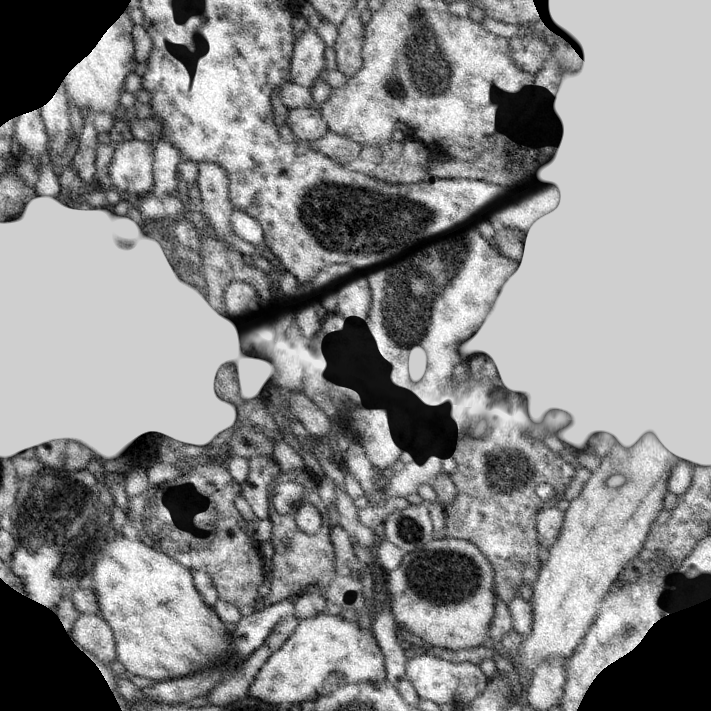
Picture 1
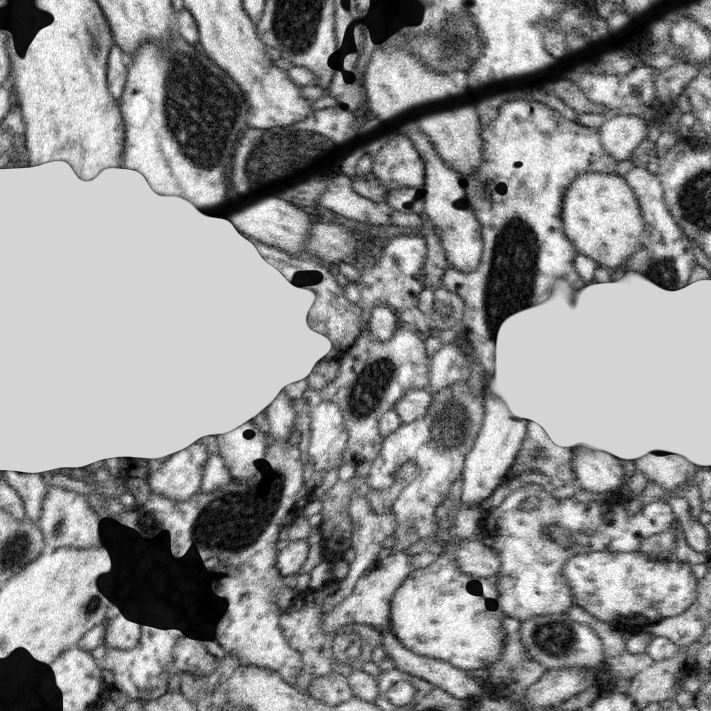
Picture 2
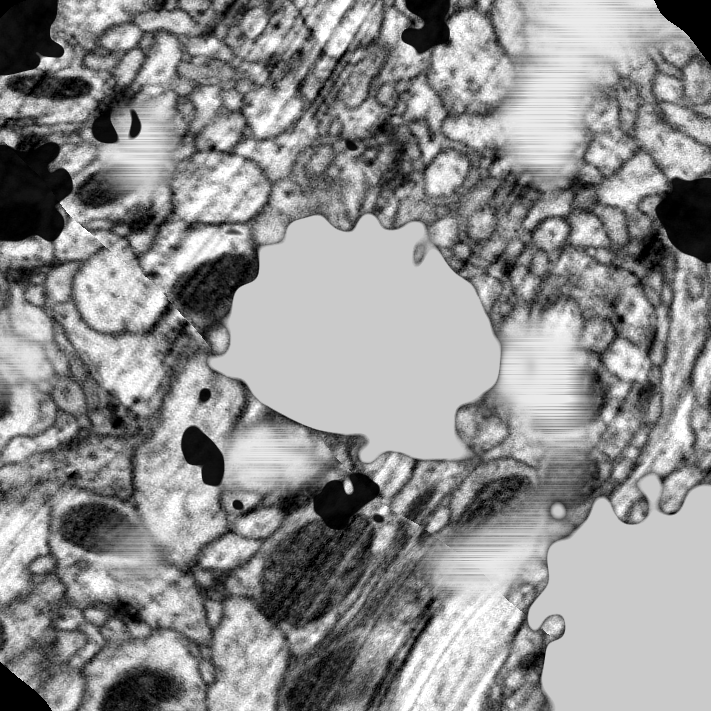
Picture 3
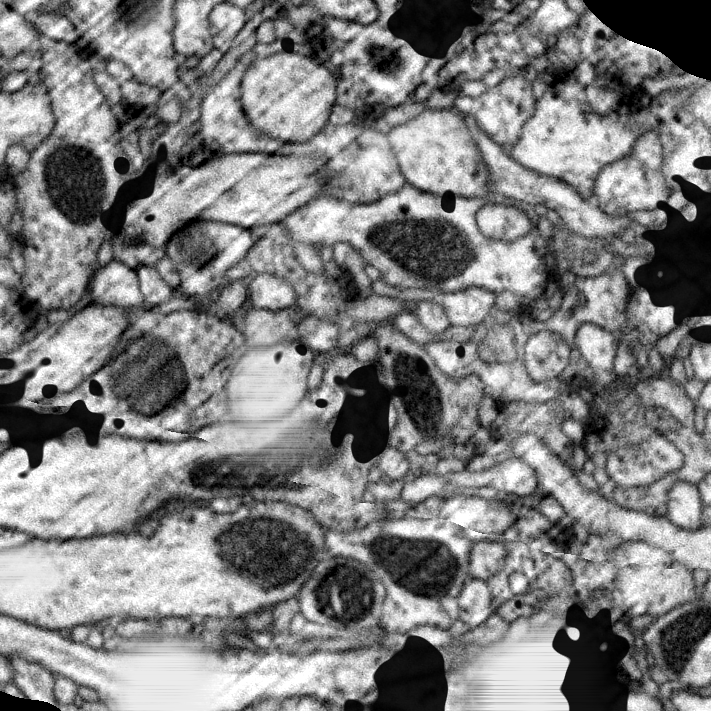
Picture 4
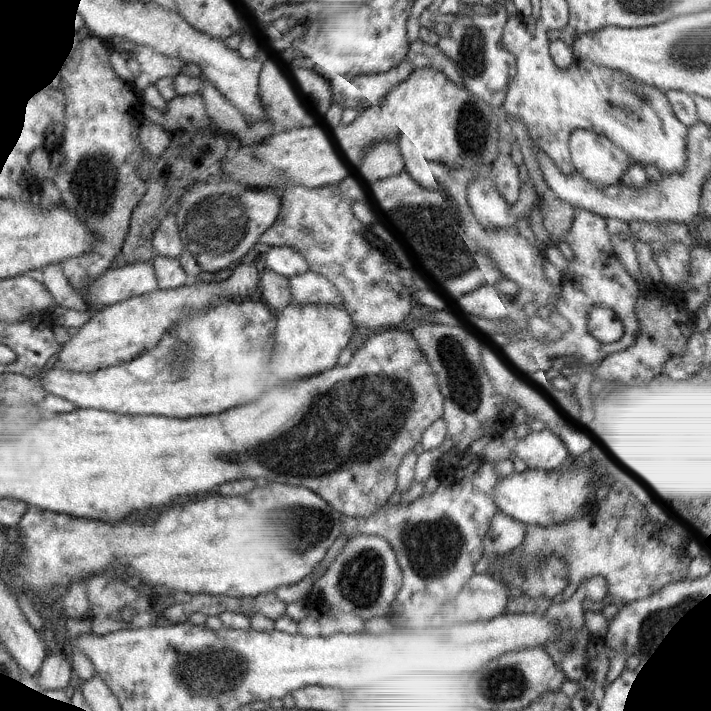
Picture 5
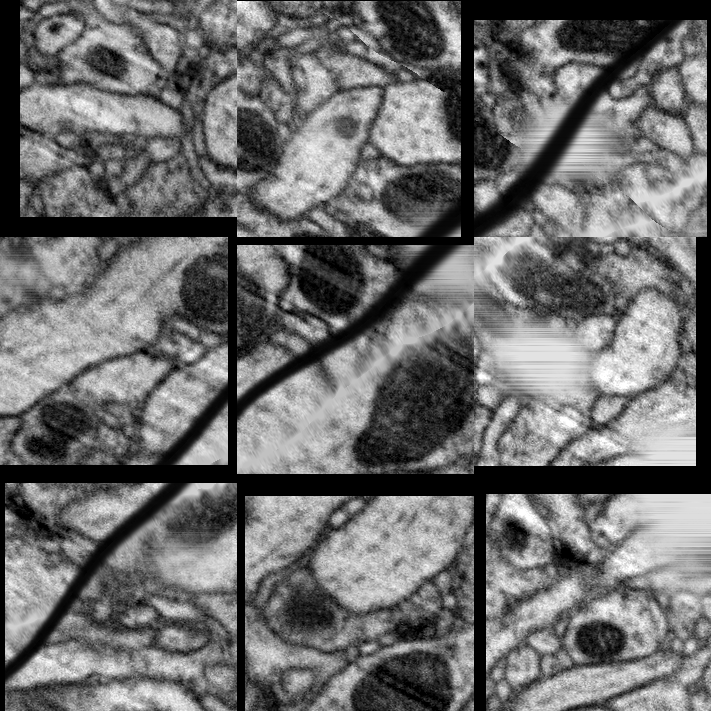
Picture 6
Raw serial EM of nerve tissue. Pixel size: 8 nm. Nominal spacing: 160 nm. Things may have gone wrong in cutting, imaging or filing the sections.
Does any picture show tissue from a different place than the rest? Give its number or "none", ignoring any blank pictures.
1

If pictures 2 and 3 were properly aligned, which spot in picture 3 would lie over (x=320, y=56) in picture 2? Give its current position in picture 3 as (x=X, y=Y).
(x=183, y=636)

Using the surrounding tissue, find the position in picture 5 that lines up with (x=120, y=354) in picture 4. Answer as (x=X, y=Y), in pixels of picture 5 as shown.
(x=151, y=346)

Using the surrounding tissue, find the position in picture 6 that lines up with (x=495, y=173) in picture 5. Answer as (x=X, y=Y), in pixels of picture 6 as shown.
(x=512, y=164)

